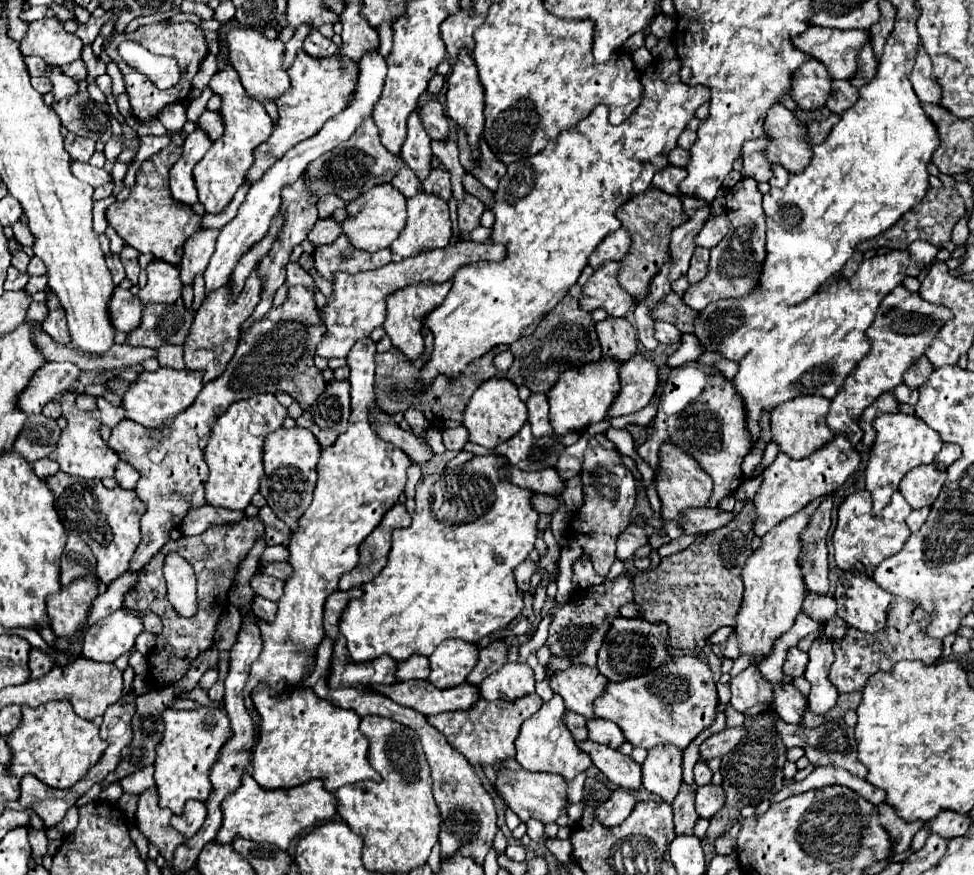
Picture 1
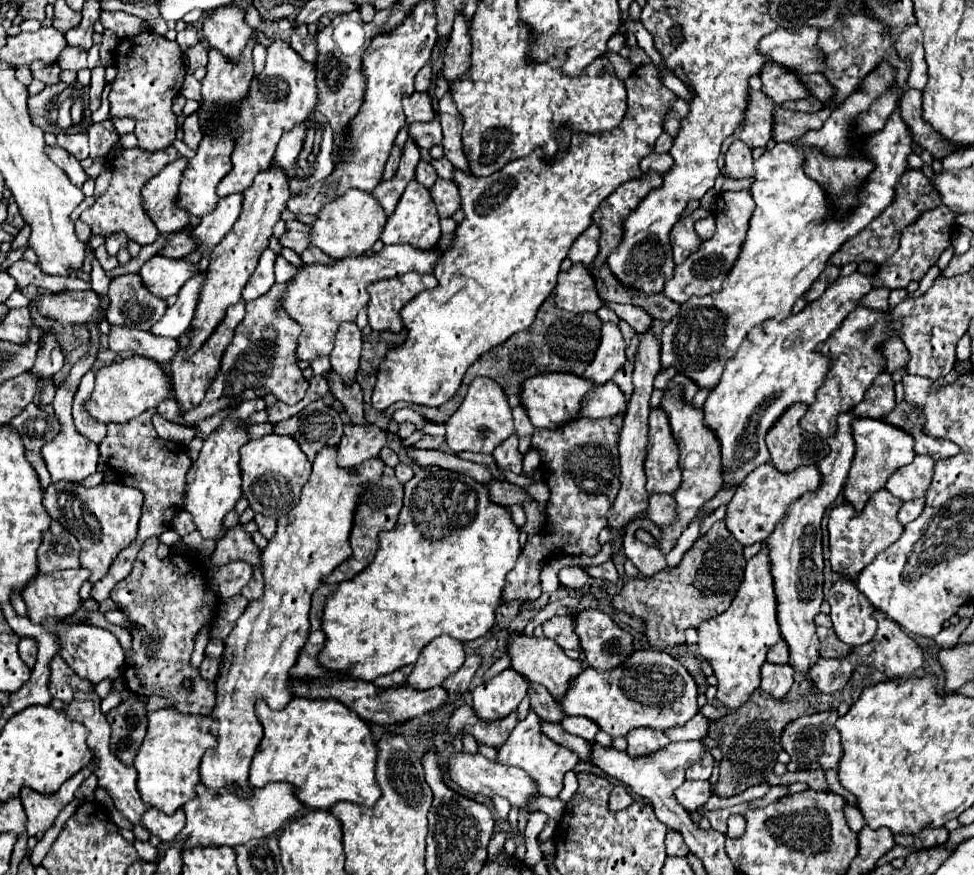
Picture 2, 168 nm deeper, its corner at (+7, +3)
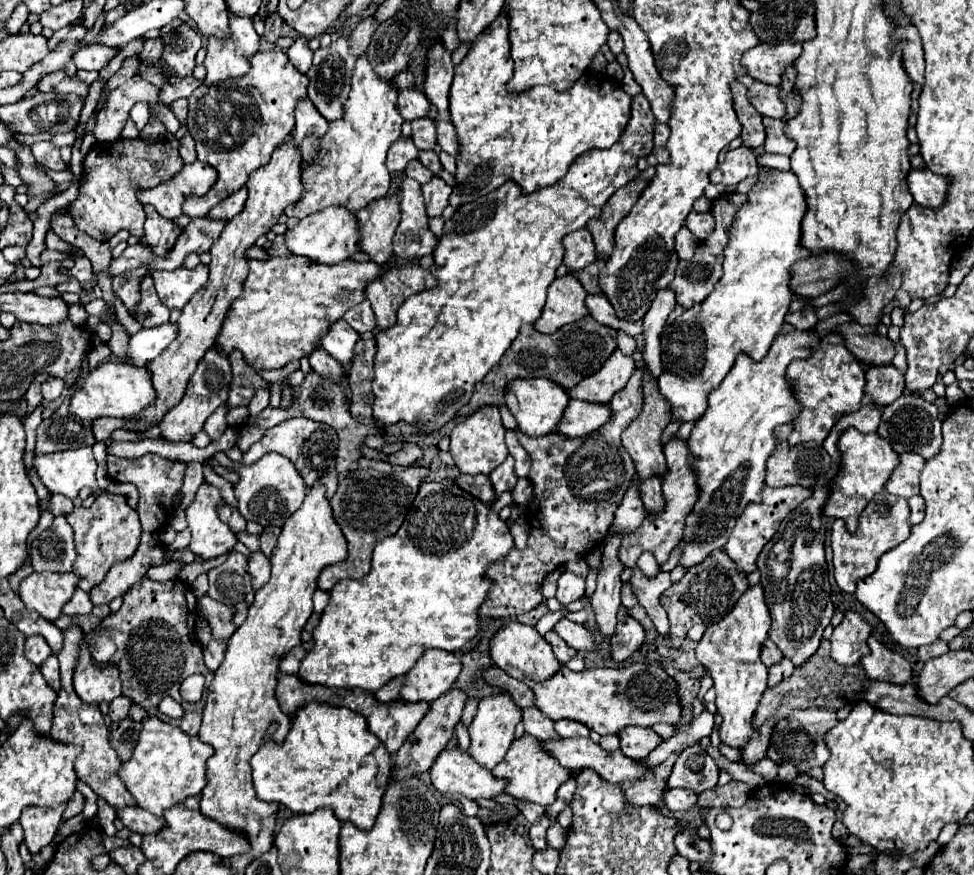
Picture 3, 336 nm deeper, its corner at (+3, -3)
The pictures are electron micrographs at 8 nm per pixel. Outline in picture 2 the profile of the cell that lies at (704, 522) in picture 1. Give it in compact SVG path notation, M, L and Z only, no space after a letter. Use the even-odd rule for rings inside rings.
M650 495L646 517L656 525L672 525L676 519L676 501L672 495Z

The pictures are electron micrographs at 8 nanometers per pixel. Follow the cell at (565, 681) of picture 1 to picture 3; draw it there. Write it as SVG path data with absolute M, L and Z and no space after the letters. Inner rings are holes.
M508 623L504 629L500 629L490 641L490 655L500 669L504 669L510 677L518 681L542 683L556 675L556 671L560 671L562 667L562 663L552 655L552 645L542 635L538 635L534 627L522 623Z

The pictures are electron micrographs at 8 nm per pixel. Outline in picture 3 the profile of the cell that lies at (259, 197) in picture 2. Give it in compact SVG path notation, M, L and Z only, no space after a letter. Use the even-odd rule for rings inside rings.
M292 135L286 139L282 147L278 147L272 153L272 159L266 167L260 167L252 171L248 183L248 199L240 215L236 215L230 223L226 223L220 239L212 245L210 255L212 261L208 265L210 279L208 283L188 301L188 305L182 309L182 315L178 319L178 337L176 343L172 343L162 355L158 355L150 365L148 371L152 373L152 383L158 393L156 403L148 407L148 411L142 411L140 417L134 417L140 421L140 429L146 429L150 425L160 423L164 413L176 405L184 391L186 383L196 371L196 363L202 359L202 355L214 347L216 337L222 331L222 323L230 311L232 301L236 301L244 293L244 279L248 277L248 255L246 251L254 247L256 239L260 235L266 235L280 219L284 209L302 195L302 183L300 183L300 153L294 147Z

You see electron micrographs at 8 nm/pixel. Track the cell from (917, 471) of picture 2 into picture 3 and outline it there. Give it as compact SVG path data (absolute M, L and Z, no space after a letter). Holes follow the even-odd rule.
M900 455L900 465L896 471L892 471L892 477L886 483L886 491L904 499L920 495L920 471L924 469L924 463L926 461L920 455Z

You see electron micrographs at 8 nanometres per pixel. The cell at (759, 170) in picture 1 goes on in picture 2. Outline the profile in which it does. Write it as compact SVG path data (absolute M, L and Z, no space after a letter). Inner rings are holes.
M734 141L724 157L724 173L728 177L750 177L752 175L752 151L748 145L744 145L742 141Z

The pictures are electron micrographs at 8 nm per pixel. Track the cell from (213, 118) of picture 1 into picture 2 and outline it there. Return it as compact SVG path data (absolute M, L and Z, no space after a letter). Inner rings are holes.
M190 115L186 117L184 121L184 139L182 139L188 147L192 149L198 149L198 143L202 141L202 133L200 133L200 127L198 127L198 115Z

